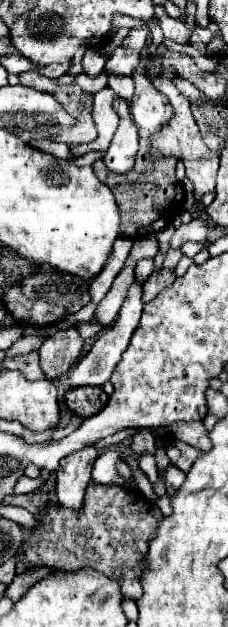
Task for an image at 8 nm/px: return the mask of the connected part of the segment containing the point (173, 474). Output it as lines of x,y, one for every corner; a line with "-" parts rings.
170,465
166,471
164,471
164,481
166,481
166,489
168,489
168,497
172,495
172,493
176,493
176,489
180,489
180,485
184,483
184,477
186,477
186,473
184,471
180,471
178,467
174,467
174,465

